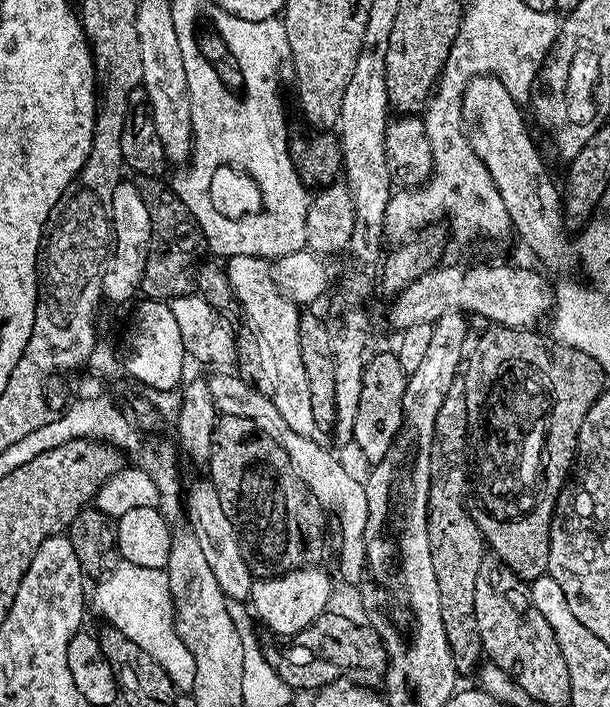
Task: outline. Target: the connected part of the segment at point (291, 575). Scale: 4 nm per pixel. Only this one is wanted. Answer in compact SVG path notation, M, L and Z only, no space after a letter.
M319 567L297 568L281 576L263 577L252 585L250 602L255 617L266 624L267 628L284 635L284 638L296 636L327 611L330 600L330 580Z

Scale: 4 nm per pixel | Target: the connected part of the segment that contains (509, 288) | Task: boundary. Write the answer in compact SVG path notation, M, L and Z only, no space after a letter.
M480 264L477 268L443 268L437 266L431 272L422 274L410 286L403 288L401 292L395 293L392 309L388 312L388 320L396 327L396 330L403 330L410 326L419 324L432 324L442 314L447 312L463 312L473 317L481 316L493 325L502 328L531 328L535 329L540 319L549 315L554 303L554 288L547 284L538 273L532 268L515 268L512 264Z

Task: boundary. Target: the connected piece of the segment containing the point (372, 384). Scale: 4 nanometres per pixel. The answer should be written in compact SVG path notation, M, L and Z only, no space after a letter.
M395 351L380 352L374 356L364 365L362 392L358 398L358 415L354 418L352 435L355 447L360 447L360 452L368 459L369 465L377 464L388 453L402 426L402 398L406 394L409 373L402 366Z

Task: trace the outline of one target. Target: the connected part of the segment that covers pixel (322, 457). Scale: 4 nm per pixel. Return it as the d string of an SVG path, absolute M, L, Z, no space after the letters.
M239 374L232 376L216 376L210 380L212 389L212 401L220 416L237 416L238 418L250 418L254 426L258 426L260 432L265 432L290 458L298 478L314 494L314 498L324 509L325 513L336 515L336 524L340 534L340 572L356 584L361 576L365 575L367 564L365 562L365 530L366 520L369 517L369 506L366 499L365 483L356 480L343 466L339 458L328 448L319 444L319 439L302 434L294 434L290 425L278 414L278 406L274 406L271 395L268 392L260 392L254 386L250 386Z

